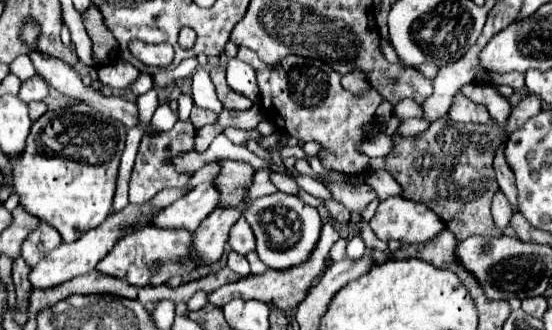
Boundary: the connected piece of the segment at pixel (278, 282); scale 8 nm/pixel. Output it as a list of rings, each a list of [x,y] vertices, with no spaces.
[[[324,224],[320,242],[318,242],[316,250],[312,252],[312,256],[310,256],[310,260],[308,260],[306,264],[300,264],[300,266],[294,266],[294,268],[282,270],[282,272],[278,272],[278,270],[268,270],[268,272],[264,272],[264,274],[260,274],[260,276],[250,274],[250,276],[246,276],[246,278],[242,278],[242,280],[238,280],[238,282],[226,284],[226,286],[218,288],[216,292],[212,292],[212,294],[208,296],[208,302],[222,308],[224,304],[228,304],[228,300],[240,298],[240,300],[260,300],[260,302],[264,302],[264,304],[268,304],[268,306],[274,304],[276,308],[290,310],[290,308],[296,306],[300,300],[304,300],[306,290],[310,288],[312,280],[326,268],[326,264],[328,264],[328,252],[330,252],[332,244],[334,244],[338,238],[340,238],[340,236],[338,236],[338,232],[334,230],[334,226],[332,226],[332,224]]]

